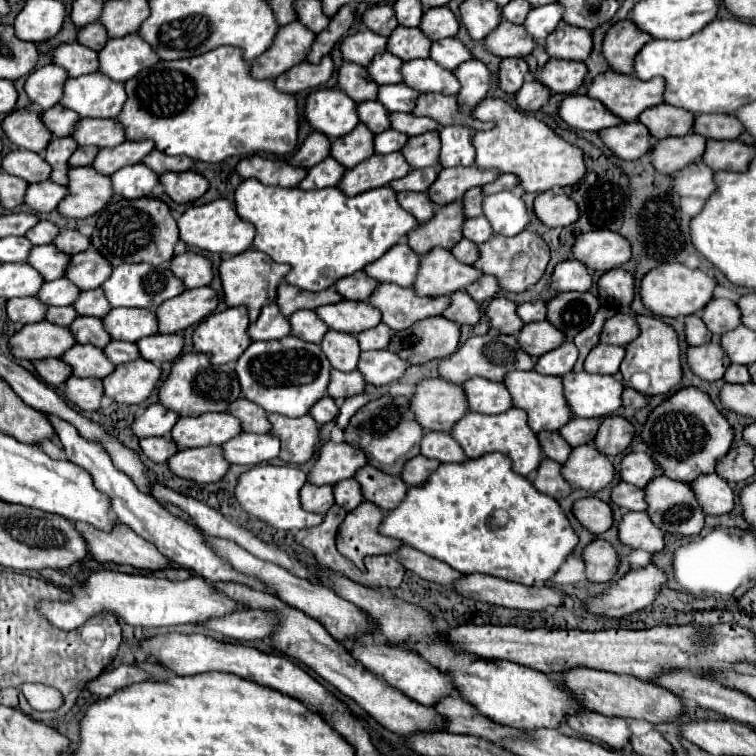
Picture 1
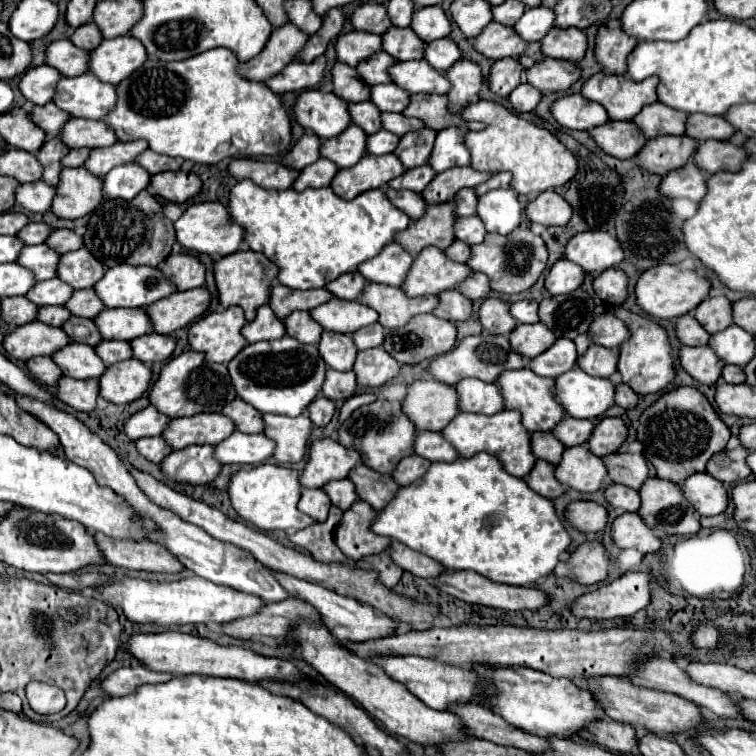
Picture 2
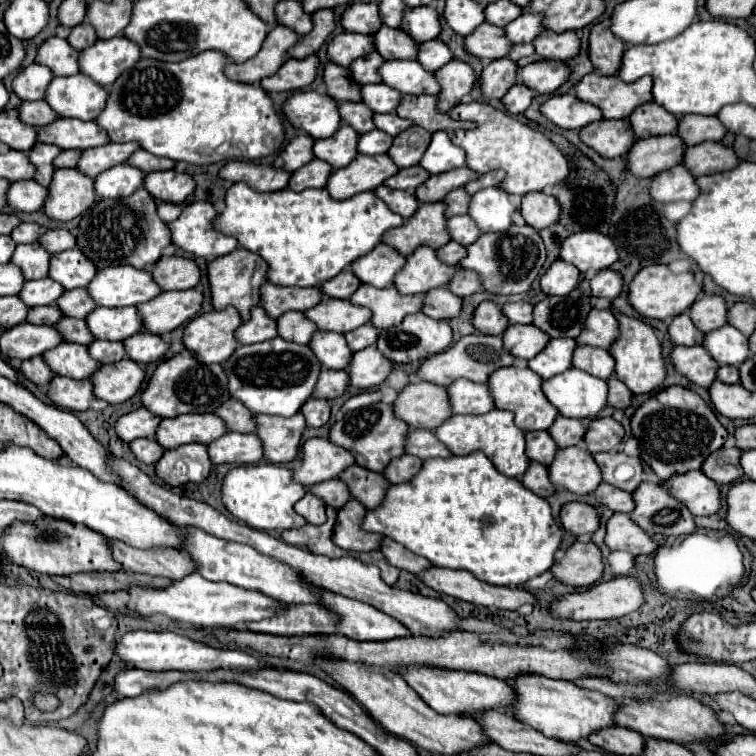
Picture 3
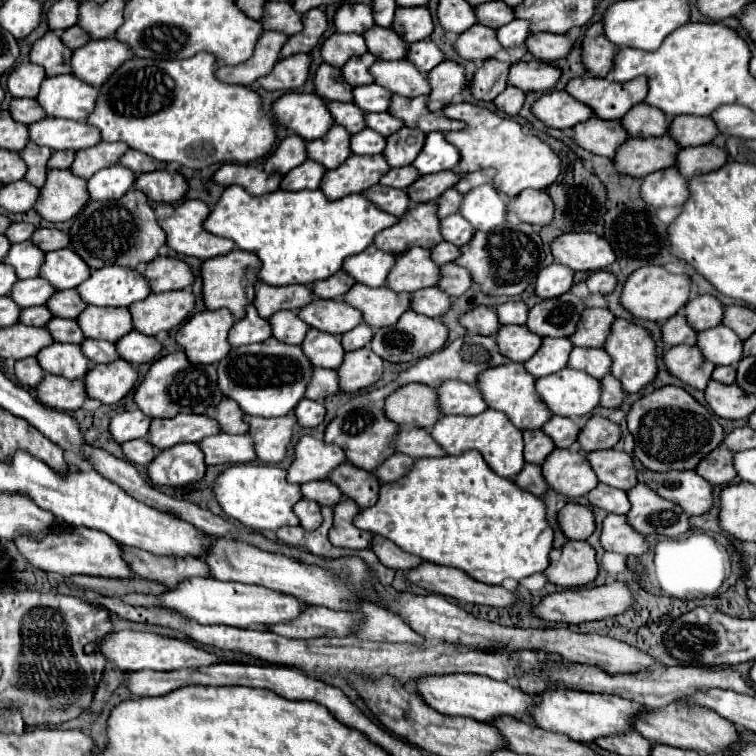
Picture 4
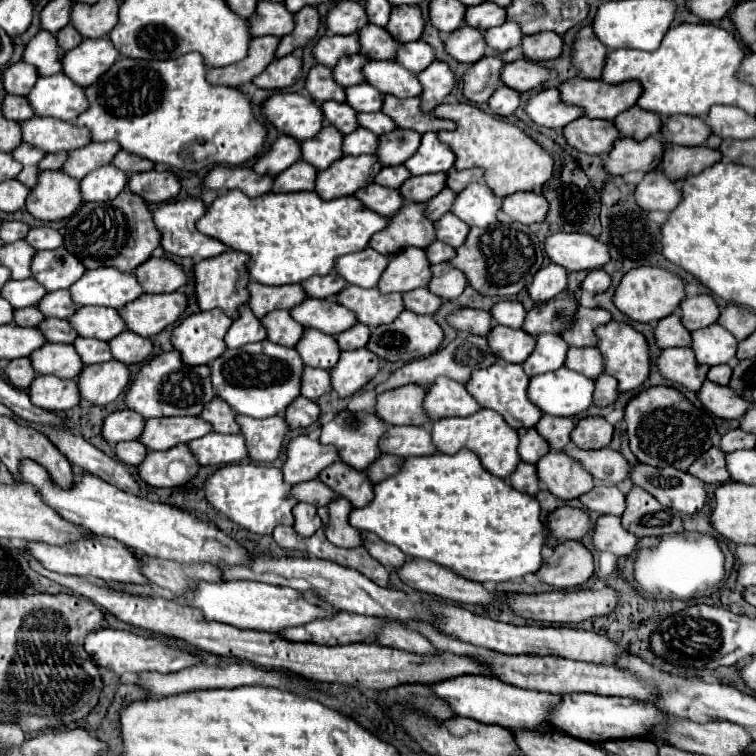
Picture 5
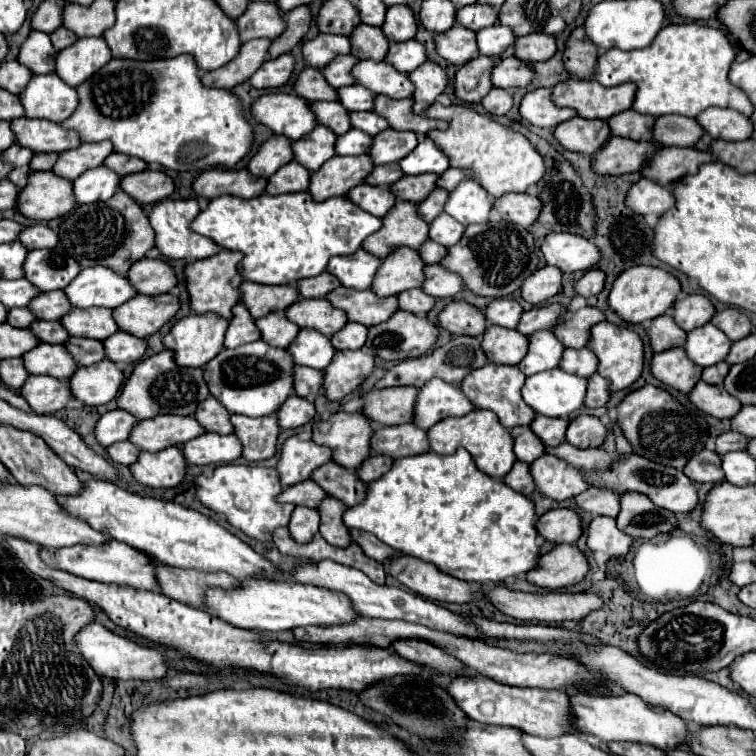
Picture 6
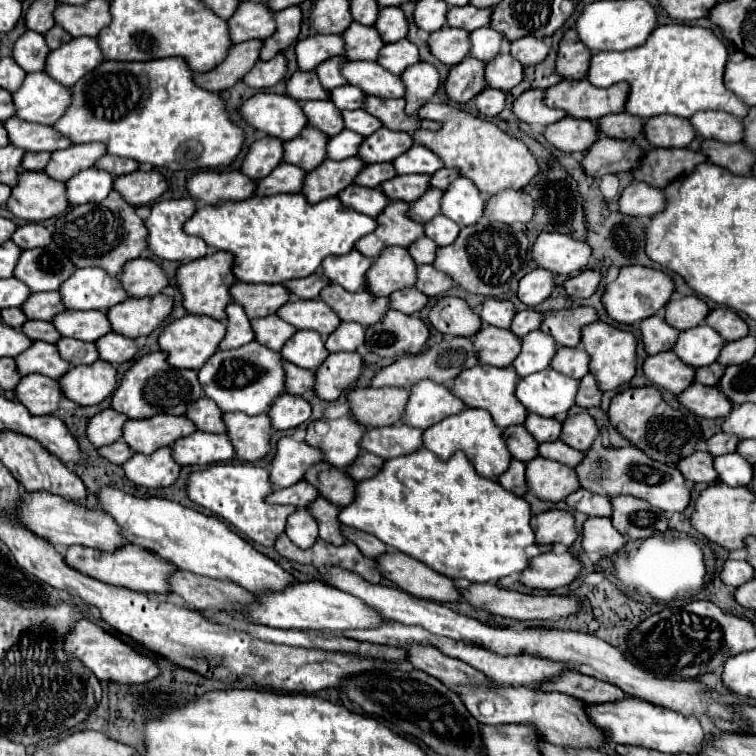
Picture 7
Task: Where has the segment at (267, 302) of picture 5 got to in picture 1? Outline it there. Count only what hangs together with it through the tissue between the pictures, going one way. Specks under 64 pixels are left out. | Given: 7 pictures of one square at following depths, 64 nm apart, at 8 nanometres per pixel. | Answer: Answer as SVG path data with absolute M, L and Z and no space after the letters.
M282 282L276 292L278 292L276 304L286 318L296 310L316 310L322 304L336 304L342 300L340 294L332 288L324 292L304 292L300 288L292 288L286 282Z

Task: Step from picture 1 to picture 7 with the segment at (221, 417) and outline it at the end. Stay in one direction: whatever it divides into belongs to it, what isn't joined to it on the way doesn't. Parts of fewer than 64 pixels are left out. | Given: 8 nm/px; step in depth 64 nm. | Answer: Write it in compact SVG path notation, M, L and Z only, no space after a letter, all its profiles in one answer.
M156 414L148 420L126 420L122 440L138 454L152 454L192 432L196 432L196 428L192 428L192 422L186 416Z

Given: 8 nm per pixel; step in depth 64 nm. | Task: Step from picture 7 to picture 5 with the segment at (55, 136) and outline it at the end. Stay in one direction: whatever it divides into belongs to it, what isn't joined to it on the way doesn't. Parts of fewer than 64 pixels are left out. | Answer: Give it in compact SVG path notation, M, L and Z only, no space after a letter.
M30 118L18 122L18 126L22 130L22 142L40 148L42 152L70 152L90 142L88 132L76 128L70 122L60 122L52 118Z

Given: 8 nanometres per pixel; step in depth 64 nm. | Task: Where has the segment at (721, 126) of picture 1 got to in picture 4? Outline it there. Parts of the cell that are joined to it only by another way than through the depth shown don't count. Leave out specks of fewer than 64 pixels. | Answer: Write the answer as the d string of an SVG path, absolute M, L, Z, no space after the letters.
M674 116L668 128L670 138L680 146L702 146L716 138L718 128L712 124L712 118L704 116Z

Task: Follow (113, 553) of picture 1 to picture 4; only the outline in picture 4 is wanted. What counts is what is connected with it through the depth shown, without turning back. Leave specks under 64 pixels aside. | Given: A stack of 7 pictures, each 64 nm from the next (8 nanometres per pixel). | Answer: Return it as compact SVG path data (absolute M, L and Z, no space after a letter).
M124 546L122 556L130 564L134 574L146 580L156 580L170 590L176 588L176 584L180 584L184 578L190 578L190 576L208 578L210 576L208 564L192 556L184 560L176 560L174 556L152 556L150 552L128 548L128 546Z

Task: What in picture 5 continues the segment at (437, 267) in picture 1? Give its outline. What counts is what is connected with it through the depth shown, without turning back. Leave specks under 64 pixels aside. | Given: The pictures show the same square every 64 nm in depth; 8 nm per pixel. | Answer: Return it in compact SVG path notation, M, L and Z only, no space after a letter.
M404 248L390 256L386 270L380 276L378 290L382 294L390 292L410 292L414 288L426 286L430 280L430 264L420 248Z

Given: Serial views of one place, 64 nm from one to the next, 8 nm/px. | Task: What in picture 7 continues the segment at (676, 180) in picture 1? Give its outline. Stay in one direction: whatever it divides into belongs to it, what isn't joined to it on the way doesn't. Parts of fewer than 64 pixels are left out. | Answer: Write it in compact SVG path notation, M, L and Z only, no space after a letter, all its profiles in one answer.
M632 182L624 188L618 210L626 216L654 216L664 210L664 194L658 188L652 188L644 182Z

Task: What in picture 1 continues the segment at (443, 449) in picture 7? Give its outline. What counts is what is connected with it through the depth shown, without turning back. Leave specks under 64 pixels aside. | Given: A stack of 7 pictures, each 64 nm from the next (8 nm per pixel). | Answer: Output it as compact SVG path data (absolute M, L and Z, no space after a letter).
M510 408L510 410L506 410L502 414L496 414L496 416L466 412L452 426L450 434L462 446L462 450L468 458L478 458L486 452L500 452L504 456L510 456L512 470L520 476L530 476L538 468L540 460L544 458L544 456L540 456L540 446L538 446L536 434L528 428L524 410L518 410L518 408Z

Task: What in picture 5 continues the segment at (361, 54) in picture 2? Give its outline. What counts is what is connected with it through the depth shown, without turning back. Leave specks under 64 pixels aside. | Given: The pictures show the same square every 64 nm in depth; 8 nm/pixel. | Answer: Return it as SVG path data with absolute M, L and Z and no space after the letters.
M322 36L314 48L312 54L316 58L318 64L324 64L328 68L332 68L332 64L336 64L336 60L340 56L348 56L348 54L358 54L358 36Z

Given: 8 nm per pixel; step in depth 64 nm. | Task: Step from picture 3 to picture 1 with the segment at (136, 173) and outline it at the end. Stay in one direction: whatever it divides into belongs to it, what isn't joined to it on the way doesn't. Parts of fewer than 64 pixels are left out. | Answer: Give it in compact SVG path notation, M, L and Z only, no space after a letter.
M132 164L126 168L116 170L112 176L112 190L116 196L122 198L140 198L140 196L150 196L152 188L158 184L158 174L152 172L144 164Z

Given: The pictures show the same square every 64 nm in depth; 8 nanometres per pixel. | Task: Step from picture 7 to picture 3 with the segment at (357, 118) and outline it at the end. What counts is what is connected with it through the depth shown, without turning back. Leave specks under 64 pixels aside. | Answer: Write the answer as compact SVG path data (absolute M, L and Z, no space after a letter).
M394 112L392 114L374 114L374 126L378 128L378 130L382 130L382 132L386 132L386 134L390 134L390 136L396 136L396 134L400 134L404 128L410 128L412 126L412 122L408 122L408 120L404 120L404 118L398 118Z

